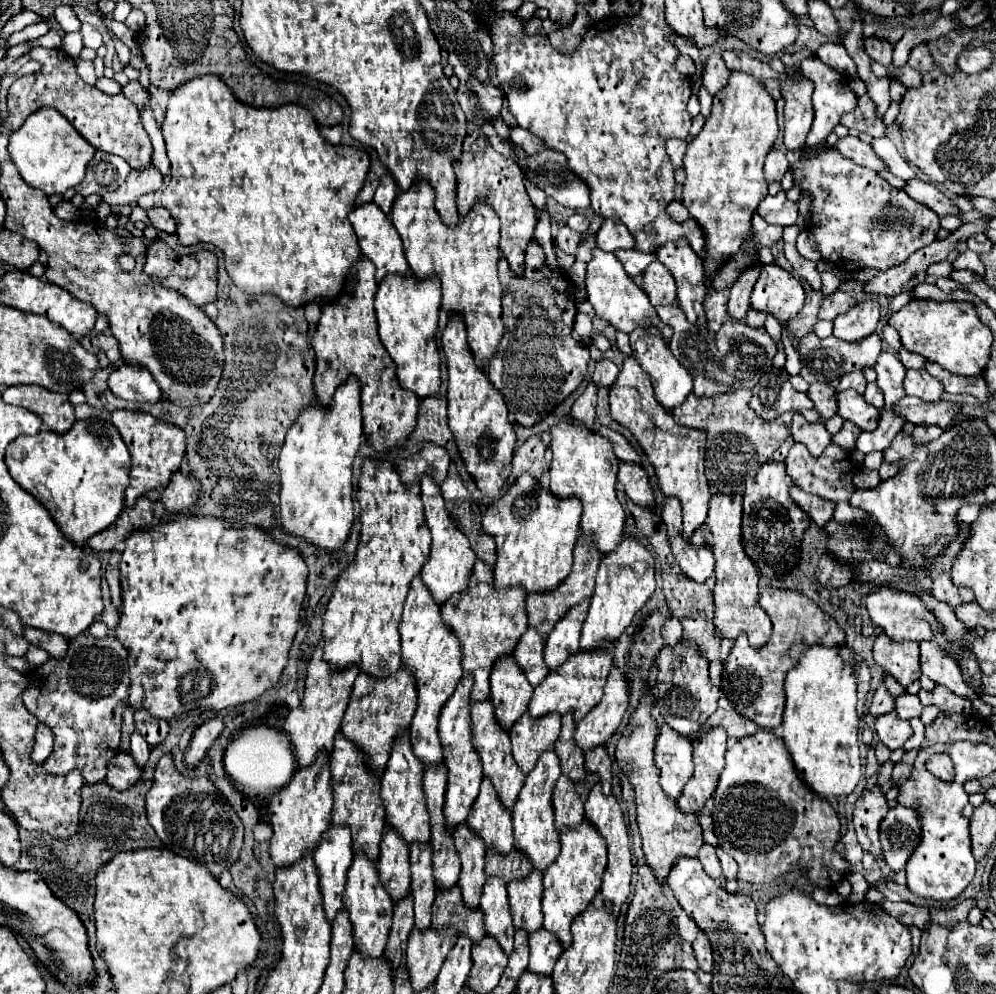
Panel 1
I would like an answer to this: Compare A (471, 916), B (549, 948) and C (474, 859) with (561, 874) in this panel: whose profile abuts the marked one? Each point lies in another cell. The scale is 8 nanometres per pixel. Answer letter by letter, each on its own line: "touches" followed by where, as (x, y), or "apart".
A: apart
B: touches (555, 935)
C: apart

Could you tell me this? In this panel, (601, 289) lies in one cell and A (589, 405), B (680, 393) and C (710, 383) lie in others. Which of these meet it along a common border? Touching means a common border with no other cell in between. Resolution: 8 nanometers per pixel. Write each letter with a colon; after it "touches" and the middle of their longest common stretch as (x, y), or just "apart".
A: apart
B: touches (638, 327)
C: touches (666, 324)

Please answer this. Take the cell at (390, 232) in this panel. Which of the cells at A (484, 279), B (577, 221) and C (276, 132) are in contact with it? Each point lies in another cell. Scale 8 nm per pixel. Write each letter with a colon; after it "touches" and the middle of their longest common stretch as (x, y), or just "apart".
A: touches (401, 243)
B: apart
C: touches (354, 231)

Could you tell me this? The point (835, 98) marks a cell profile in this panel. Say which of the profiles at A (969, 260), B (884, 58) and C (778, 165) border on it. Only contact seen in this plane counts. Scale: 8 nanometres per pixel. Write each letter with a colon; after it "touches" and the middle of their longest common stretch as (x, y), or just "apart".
A: apart
B: apart
C: apart

